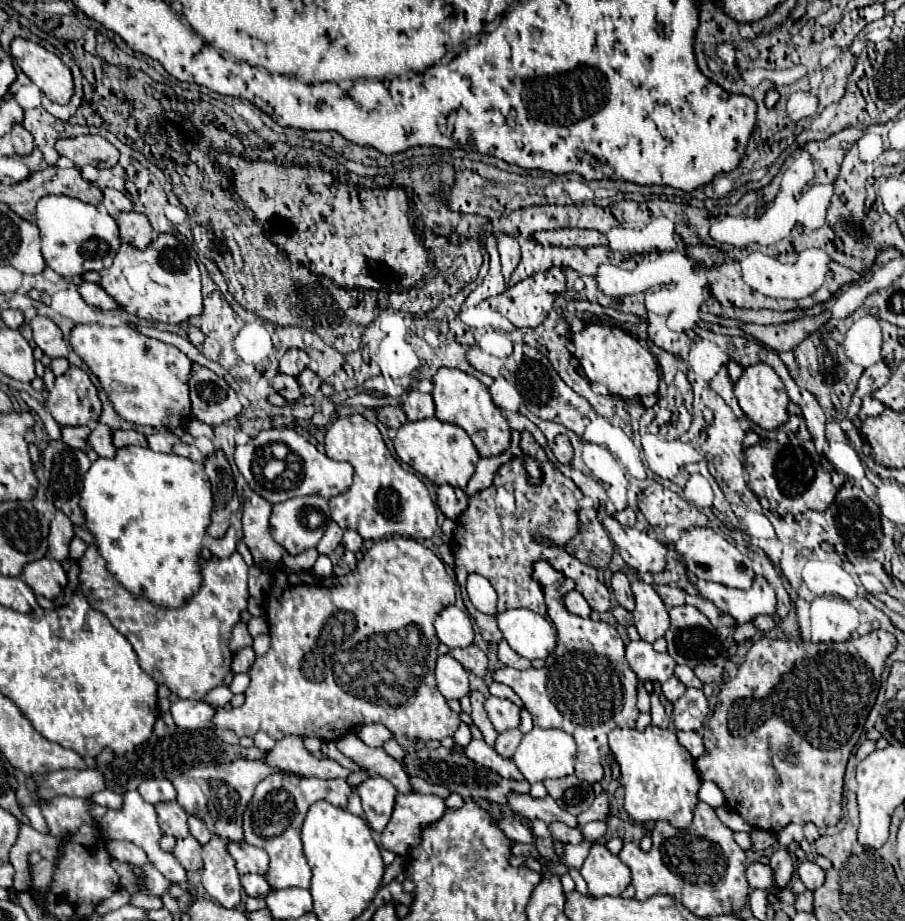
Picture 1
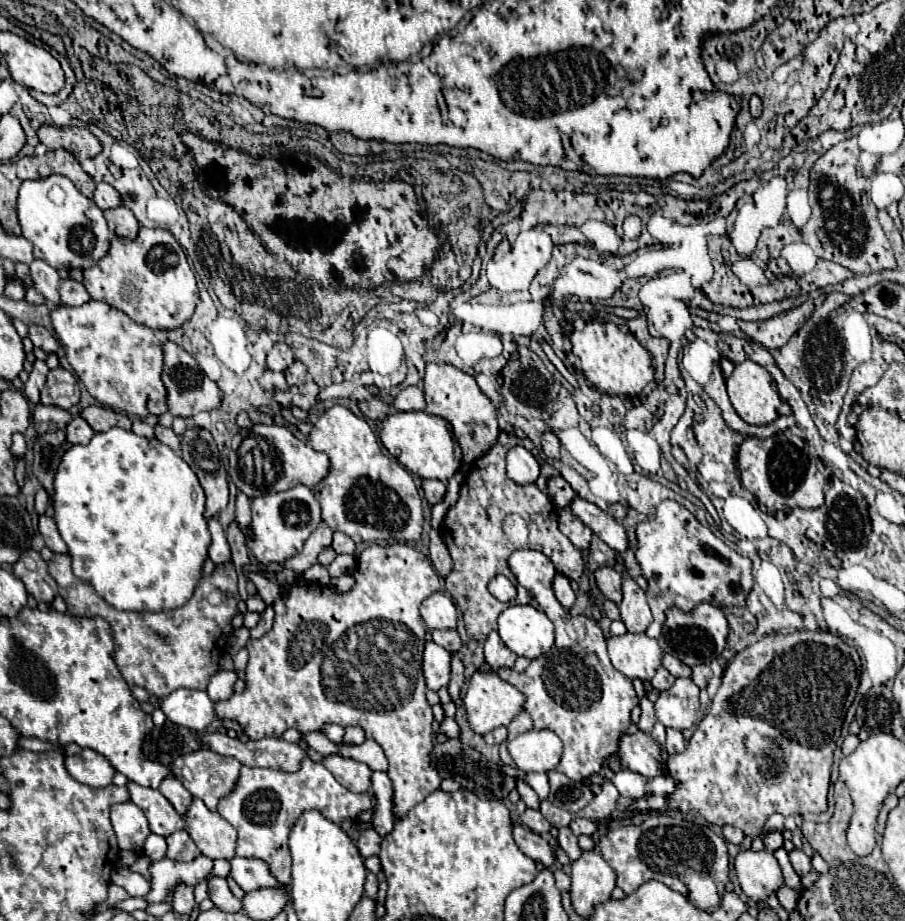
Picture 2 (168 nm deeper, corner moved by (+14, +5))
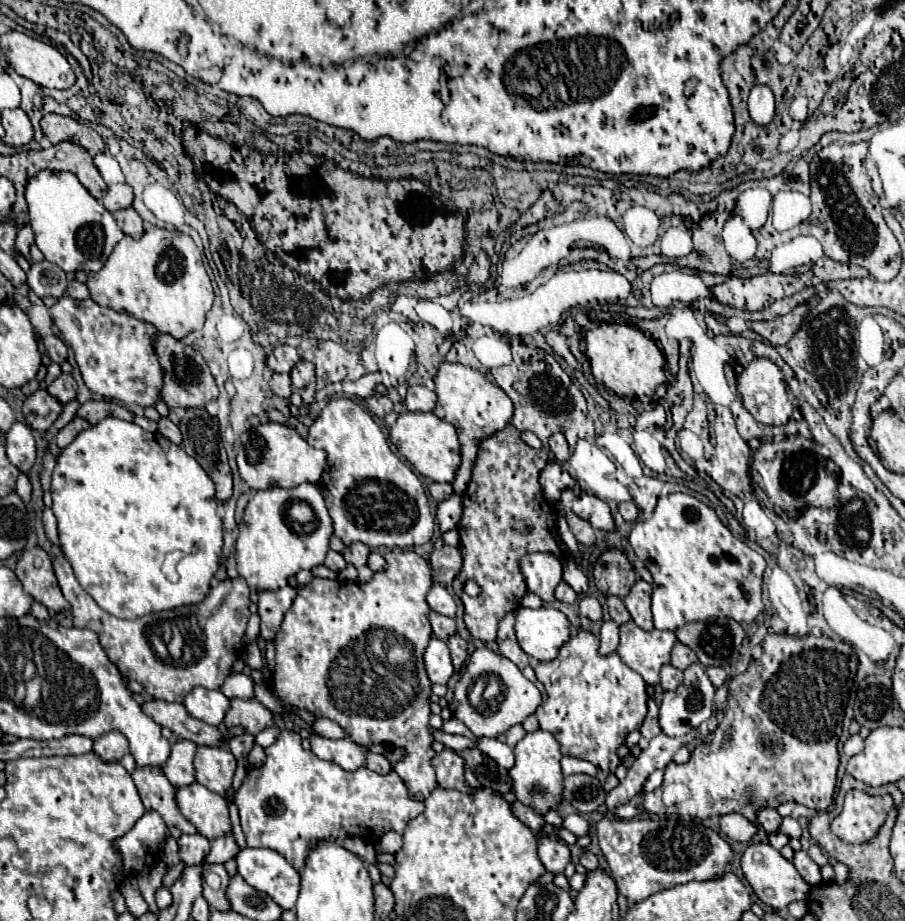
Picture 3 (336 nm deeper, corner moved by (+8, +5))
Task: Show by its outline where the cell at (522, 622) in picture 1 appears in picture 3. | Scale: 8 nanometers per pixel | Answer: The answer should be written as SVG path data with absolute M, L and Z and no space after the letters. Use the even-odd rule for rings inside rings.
M518 608L516 614L516 636L518 636L518 644L520 648L536 658L536 660L554 660L558 656L558 650L570 640L572 636L572 626L568 622L568 618L556 610L556 608Z

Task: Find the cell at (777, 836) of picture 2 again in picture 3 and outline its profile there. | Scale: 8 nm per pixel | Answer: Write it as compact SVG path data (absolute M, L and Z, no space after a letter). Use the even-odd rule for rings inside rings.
M760 808L756 812L756 820L764 826L764 830L768 834L776 834L778 832L778 824L782 822L782 816L778 814L776 808Z

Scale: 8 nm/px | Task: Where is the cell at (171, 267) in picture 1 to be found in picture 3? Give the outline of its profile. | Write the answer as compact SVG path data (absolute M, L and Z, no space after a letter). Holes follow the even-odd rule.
M148 226L140 240L124 236L112 250L112 256L108 256L104 268L88 274L86 286L96 304L128 312L152 324L158 332L172 334L176 340L200 330L214 302L212 282L206 274L200 248L188 234L158 226Z

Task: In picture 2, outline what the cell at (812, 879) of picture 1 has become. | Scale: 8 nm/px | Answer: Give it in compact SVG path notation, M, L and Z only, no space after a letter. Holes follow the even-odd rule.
M792 850L792 852L788 852L788 856L790 856L790 862L792 862L792 866L794 866L798 876L804 876L804 874L812 872L810 858L802 850Z

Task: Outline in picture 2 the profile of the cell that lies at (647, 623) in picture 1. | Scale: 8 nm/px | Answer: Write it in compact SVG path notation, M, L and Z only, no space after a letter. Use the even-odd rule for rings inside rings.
M624 578L622 594L624 594L620 604L622 622L626 624L628 632L636 632L636 634L644 632L652 622L652 612L650 612L644 590L632 578Z

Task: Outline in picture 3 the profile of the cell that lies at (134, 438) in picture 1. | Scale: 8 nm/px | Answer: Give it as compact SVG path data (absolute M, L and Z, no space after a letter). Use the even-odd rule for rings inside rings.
M90 400L90 402L84 402L78 408L76 416L88 420L90 424L98 424L106 416L116 416L116 418L128 420L128 422L132 420L132 414L124 406L120 406L116 402L108 402L108 400Z

